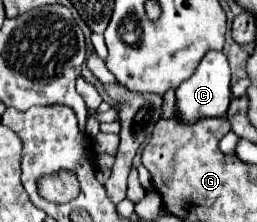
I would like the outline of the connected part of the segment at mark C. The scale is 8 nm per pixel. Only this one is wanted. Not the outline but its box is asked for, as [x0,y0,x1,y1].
[175,51,231,123]

